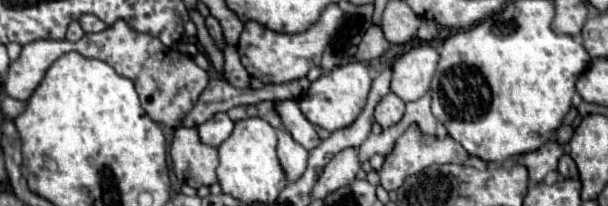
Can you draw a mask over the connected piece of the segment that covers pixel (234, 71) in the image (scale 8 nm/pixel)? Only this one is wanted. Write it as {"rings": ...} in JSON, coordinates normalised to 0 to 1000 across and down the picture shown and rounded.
{"rings":[[[373,223],[373,243],[370,243],[370,388],[393,427],[406,427],[410,388],[413,388],[410,350],[396,311],[396,272],[387,223]]]}

